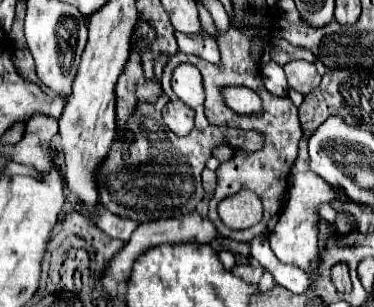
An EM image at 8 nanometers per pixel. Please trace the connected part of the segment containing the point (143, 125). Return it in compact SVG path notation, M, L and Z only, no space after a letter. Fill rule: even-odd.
M162 94L156 104L136 106L132 118L128 120L128 130L134 134L134 144L124 144L120 138L116 138L98 172L100 204L112 214L140 224L156 218L184 216L196 208L204 196L200 174L214 146L230 144L234 148L256 152L264 144L262 132L230 126L210 126L204 132L190 132L188 136L180 138L168 130L162 120L162 108L168 104L168 100L170 98Z

